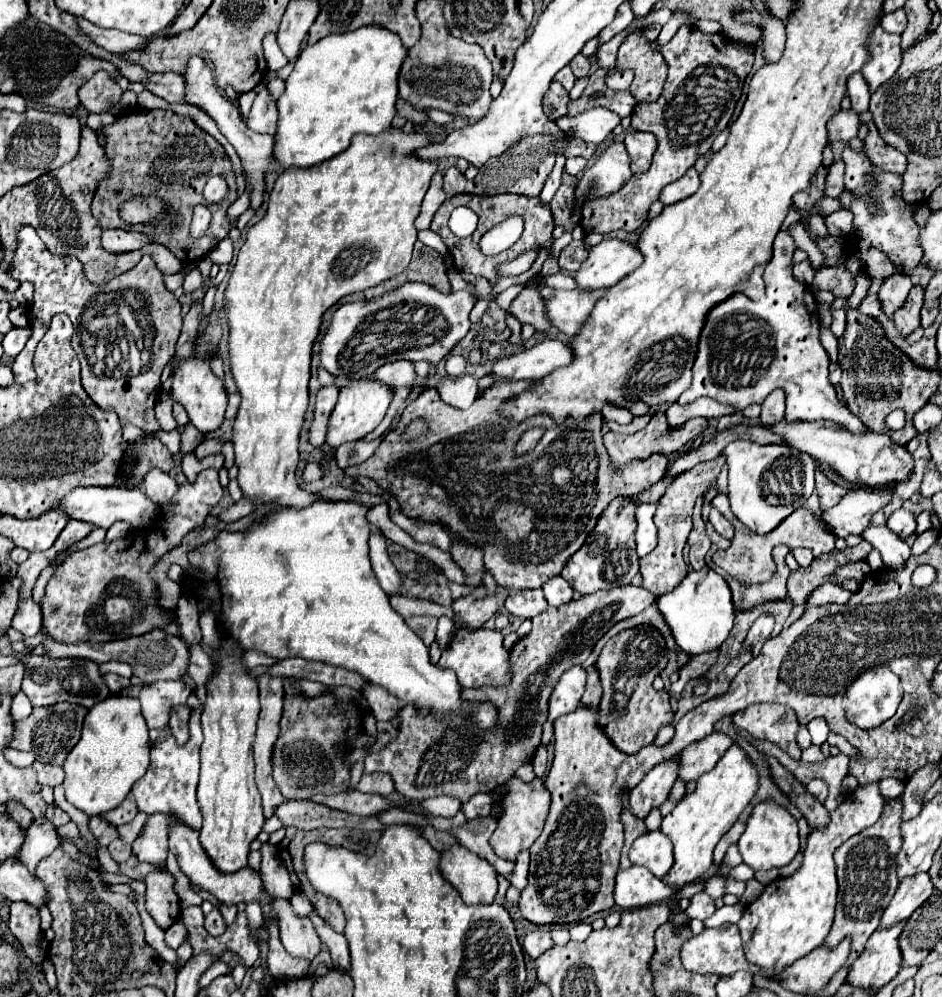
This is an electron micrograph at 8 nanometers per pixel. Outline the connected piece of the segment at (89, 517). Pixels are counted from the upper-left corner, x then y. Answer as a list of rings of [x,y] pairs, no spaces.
[[[79,487],[75,491],[71,491],[69,495],[65,495],[57,507],[57,511],[65,513],[69,519],[77,519],[77,521],[85,521],[91,523],[95,527],[103,527],[109,529],[115,521],[127,521],[133,527],[143,527],[147,525],[153,515],[159,511],[157,503],[151,503],[151,499],[141,491],[141,489],[111,489],[111,487]]]

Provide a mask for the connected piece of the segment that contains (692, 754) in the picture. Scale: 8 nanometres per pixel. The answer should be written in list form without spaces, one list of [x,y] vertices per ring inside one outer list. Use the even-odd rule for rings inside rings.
[[[711,733],[709,737],[691,743],[679,753],[679,779],[689,783],[711,771],[723,753],[731,747],[731,739],[723,733]]]

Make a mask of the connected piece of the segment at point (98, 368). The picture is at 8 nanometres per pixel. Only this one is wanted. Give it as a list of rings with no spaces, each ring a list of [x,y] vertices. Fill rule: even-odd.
[[[23,227],[19,231],[19,245],[9,273],[19,281],[31,281],[35,285],[35,297],[29,307],[29,325],[33,333],[11,365],[15,382],[37,379],[32,363],[35,347],[45,335],[51,317],[65,313],[75,327],[73,349],[81,359],[81,381],[93,403],[103,411],[115,411],[121,423],[133,423],[145,433],[159,431],[161,427],[155,419],[153,405],[161,389],[161,371],[175,353],[175,341],[183,319],[181,305],[173,293],[165,289],[161,271],[155,267],[153,259],[145,255],[131,271],[107,283],[91,285],[81,271],[79,259],[53,255],[33,227]],[[111,291],[125,291],[129,297],[97,297]],[[129,341],[137,341],[137,359],[131,359]],[[111,351],[115,351],[115,359],[111,357]]]

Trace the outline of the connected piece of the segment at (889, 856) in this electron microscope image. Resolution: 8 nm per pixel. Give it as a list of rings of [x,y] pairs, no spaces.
[[[899,799],[885,803],[879,821],[873,827],[865,829],[863,833],[847,839],[833,855],[837,863],[839,903],[835,911],[835,921],[831,925],[831,931],[827,933],[823,947],[833,949],[839,941],[851,939],[851,959],[847,959],[847,965],[851,965],[859,957],[859,951],[863,951],[865,941],[877,929],[887,903],[897,891],[899,881],[895,871],[895,855],[903,843],[899,833],[901,809],[903,809],[903,803]]]

